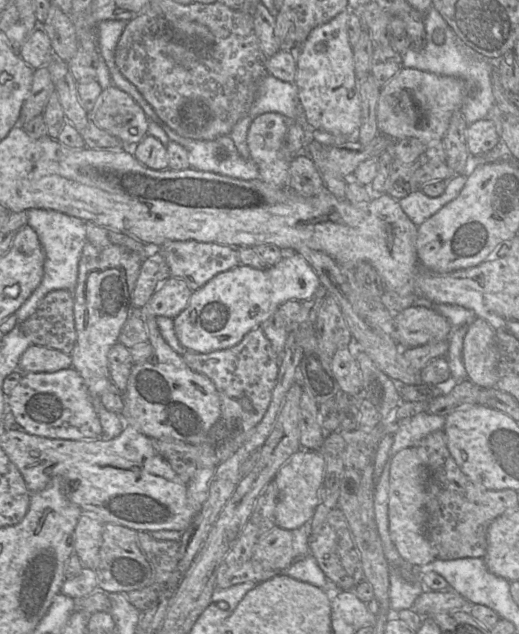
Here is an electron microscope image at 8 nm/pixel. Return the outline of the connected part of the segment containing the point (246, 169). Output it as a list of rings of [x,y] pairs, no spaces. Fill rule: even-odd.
[[[162,121],[161,127],[170,141],[186,149],[189,168],[247,181],[260,178],[257,165],[240,156],[230,135],[211,141],[200,141],[178,135]]]

